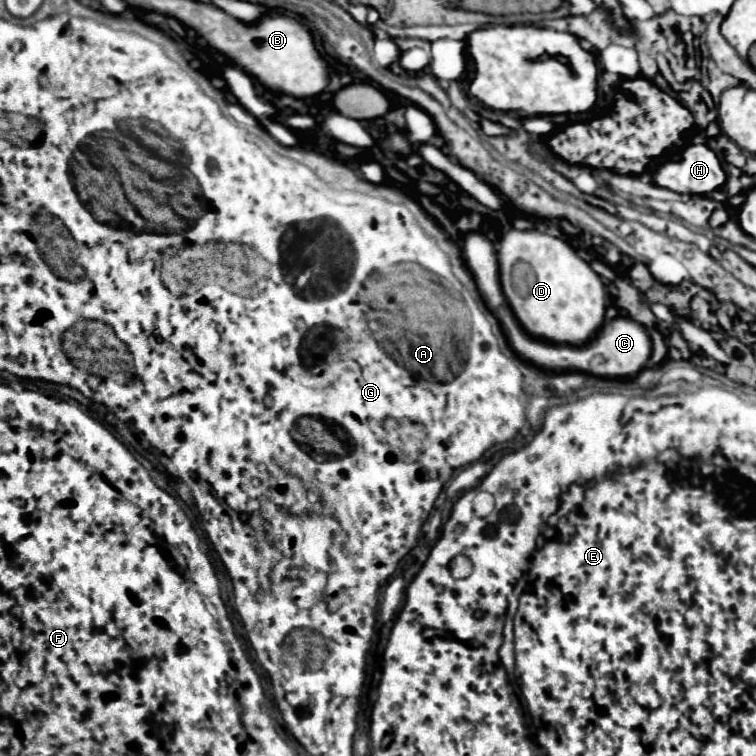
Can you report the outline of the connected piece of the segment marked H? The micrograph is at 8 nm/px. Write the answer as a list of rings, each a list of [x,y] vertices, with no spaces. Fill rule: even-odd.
[[[689,144],[679,160],[661,162],[651,174],[657,186],[679,194],[707,194],[721,188],[727,180],[721,160],[705,144]]]

